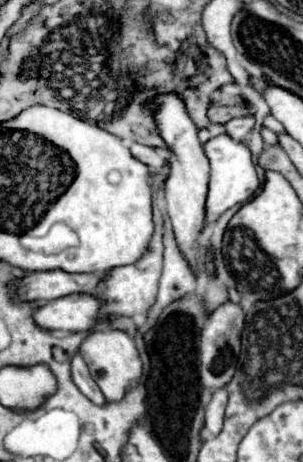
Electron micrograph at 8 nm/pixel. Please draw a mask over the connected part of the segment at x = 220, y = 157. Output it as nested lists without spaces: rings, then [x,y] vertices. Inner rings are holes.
[[[223,133],[205,143],[205,153],[211,161],[211,181],[207,195],[207,223],[211,223],[229,207],[249,201],[261,183],[251,159],[251,151],[243,141],[235,141],[227,133]]]

